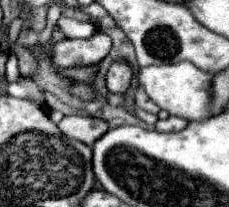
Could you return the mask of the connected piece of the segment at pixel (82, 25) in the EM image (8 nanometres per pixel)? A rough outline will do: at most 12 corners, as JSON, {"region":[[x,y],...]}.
{"region":[[61,16],[59,30],[66,38],[90,38],[95,26]]}

